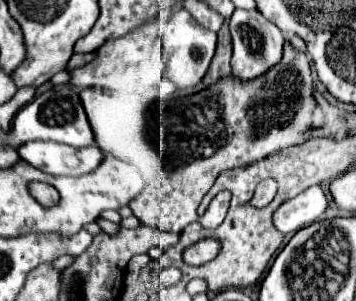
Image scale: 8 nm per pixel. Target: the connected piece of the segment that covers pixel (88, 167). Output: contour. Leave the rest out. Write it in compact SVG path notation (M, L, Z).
M28 141L26 145L20 145L18 153L30 165L54 175L90 173L104 157L96 145L74 149L56 141Z

